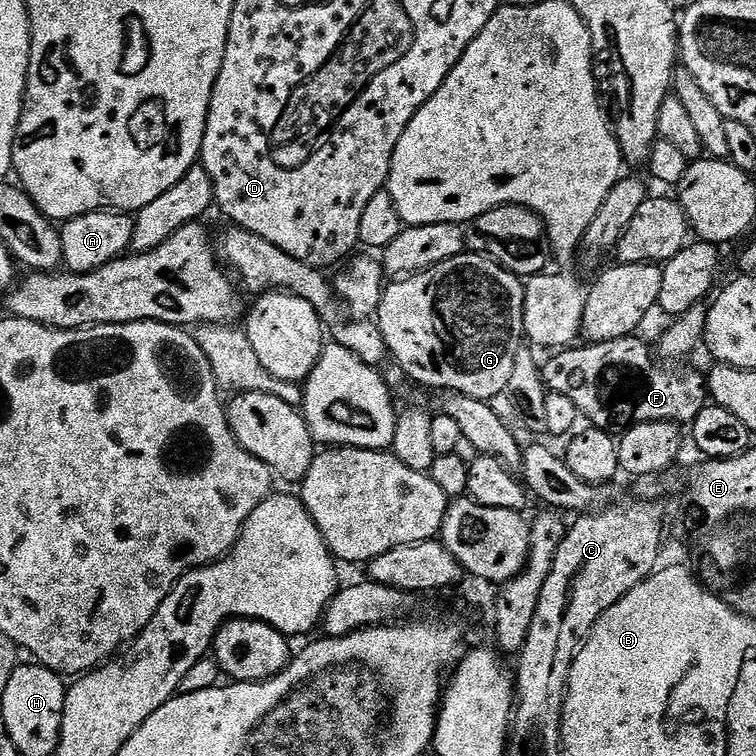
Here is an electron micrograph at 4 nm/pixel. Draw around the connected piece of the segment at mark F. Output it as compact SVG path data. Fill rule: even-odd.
M633 334L631 336L623 336L622 338L614 338L610 342L598 342L593 344L591 342L581 343L579 346L569 346L563 350L557 351L548 361L543 361L542 375L544 377L544 386L550 392L557 392L558 394L566 394L570 398L570 402L574 402L574 406L578 406L581 417L591 427L603 428L605 430L615 429L615 424L620 427L620 430L627 430L635 424L642 423L674 423L679 426L691 425L694 418L698 418L698 414L703 408L707 408L710 403L708 395L708 377L702 371L699 372L696 368L680 368L684 366L673 366L668 362L661 362L658 359L657 353L648 349L648 344L644 340L639 340L639 335Z

